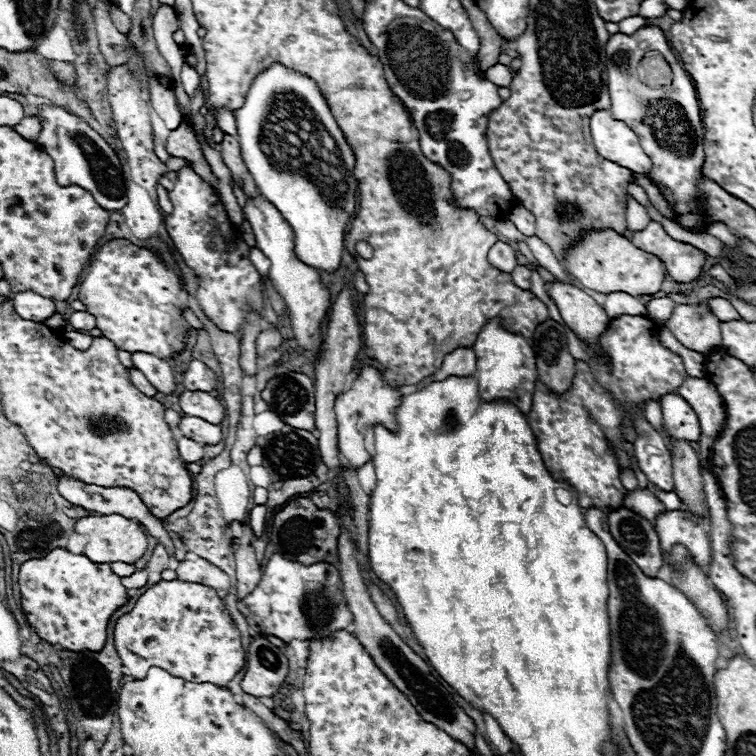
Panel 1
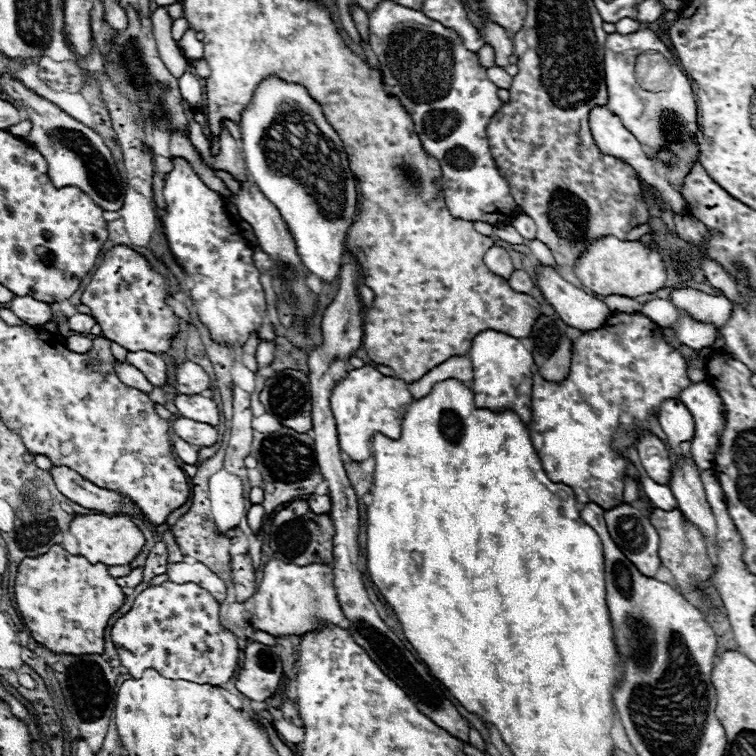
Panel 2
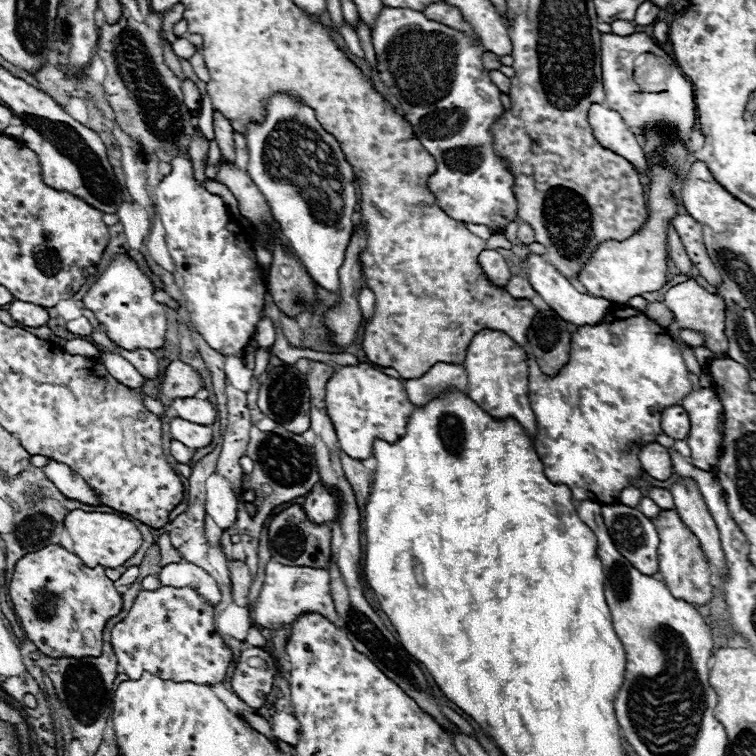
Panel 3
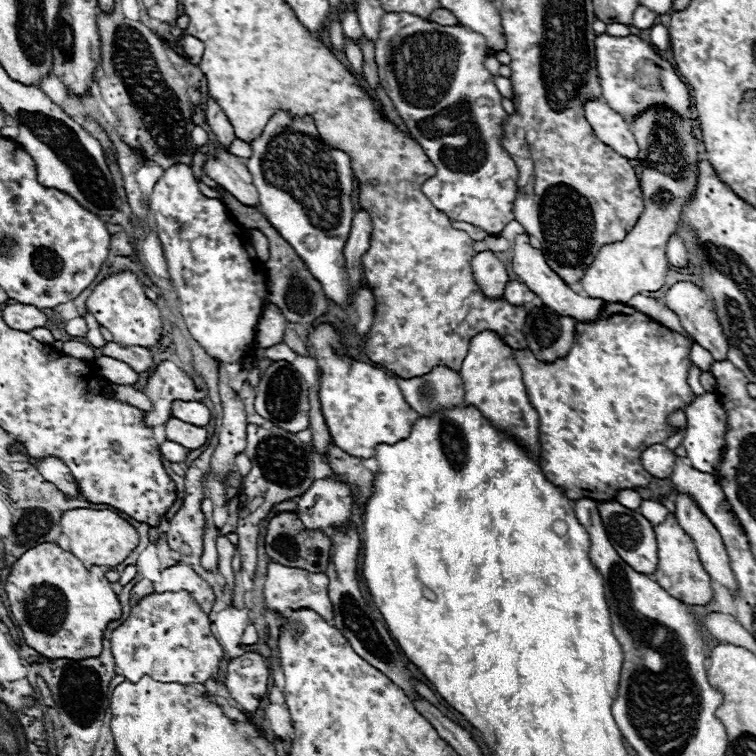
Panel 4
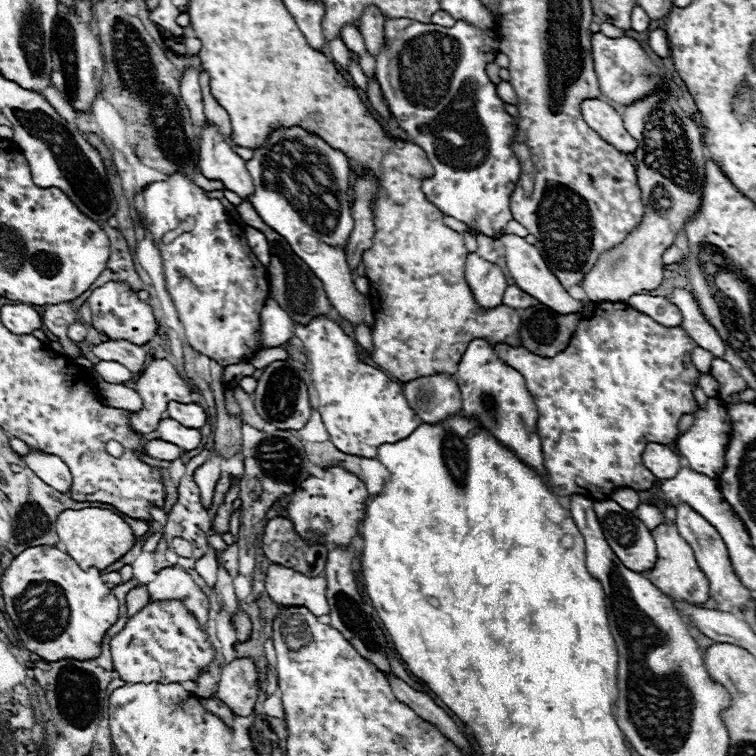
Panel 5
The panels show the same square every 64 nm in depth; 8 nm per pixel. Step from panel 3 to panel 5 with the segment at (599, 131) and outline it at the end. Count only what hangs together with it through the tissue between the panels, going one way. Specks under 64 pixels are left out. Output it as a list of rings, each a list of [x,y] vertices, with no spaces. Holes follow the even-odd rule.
[[[592,98],[584,100],[580,104],[580,112],[584,116],[584,122],[608,144],[618,148],[620,152],[634,152],[636,150],[636,140],[628,134],[628,130],[622,124],[620,114],[606,104],[604,100]]]

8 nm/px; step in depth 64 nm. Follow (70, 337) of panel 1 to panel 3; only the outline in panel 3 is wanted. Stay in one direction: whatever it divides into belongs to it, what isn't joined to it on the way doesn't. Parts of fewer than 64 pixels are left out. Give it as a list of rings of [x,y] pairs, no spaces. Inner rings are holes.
[[[74,338],[74,340],[68,340],[64,344],[64,350],[66,352],[72,352],[74,356],[96,356],[96,346],[84,338]]]

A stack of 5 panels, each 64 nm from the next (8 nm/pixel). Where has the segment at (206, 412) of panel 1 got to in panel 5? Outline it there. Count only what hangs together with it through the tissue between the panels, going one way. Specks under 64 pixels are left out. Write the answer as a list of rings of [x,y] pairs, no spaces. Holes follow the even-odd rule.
[[[172,402],[166,408],[168,418],[184,424],[186,428],[202,428],[206,422],[206,412],[198,404],[180,404]]]

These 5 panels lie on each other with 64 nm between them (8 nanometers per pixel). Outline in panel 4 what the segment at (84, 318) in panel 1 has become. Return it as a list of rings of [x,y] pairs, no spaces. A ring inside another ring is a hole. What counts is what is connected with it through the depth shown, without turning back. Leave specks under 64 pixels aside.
[[[74,318],[70,322],[66,322],[66,332],[74,338],[84,338],[88,328],[86,328],[86,320],[84,318]]]

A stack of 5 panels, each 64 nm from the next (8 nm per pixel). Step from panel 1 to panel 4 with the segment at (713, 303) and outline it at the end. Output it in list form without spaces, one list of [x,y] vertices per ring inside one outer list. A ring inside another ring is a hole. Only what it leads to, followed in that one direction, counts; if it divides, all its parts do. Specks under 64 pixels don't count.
[[[678,282],[668,290],[664,302],[678,314],[682,328],[696,344],[706,348],[714,360],[726,360],[728,340],[722,334],[710,298],[704,290],[692,282]]]

